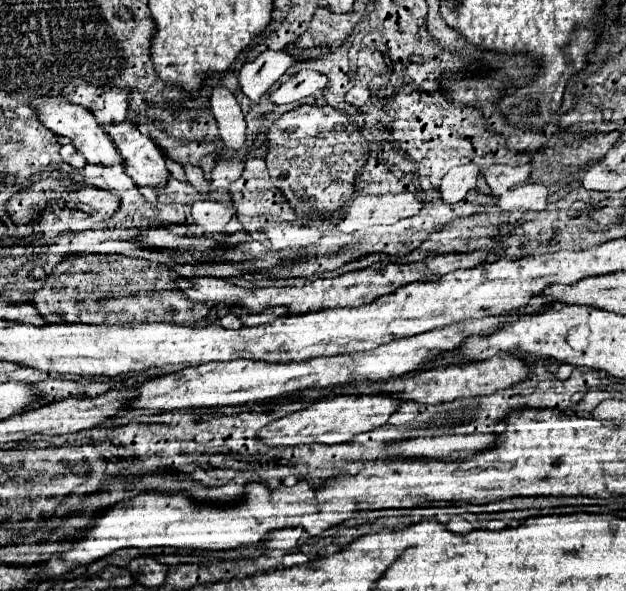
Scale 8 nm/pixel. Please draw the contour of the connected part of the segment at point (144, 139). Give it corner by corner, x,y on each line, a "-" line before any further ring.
131,122
111,124
105,128
125,160
125,172
139,188
165,190
169,180
167,158
161,148

